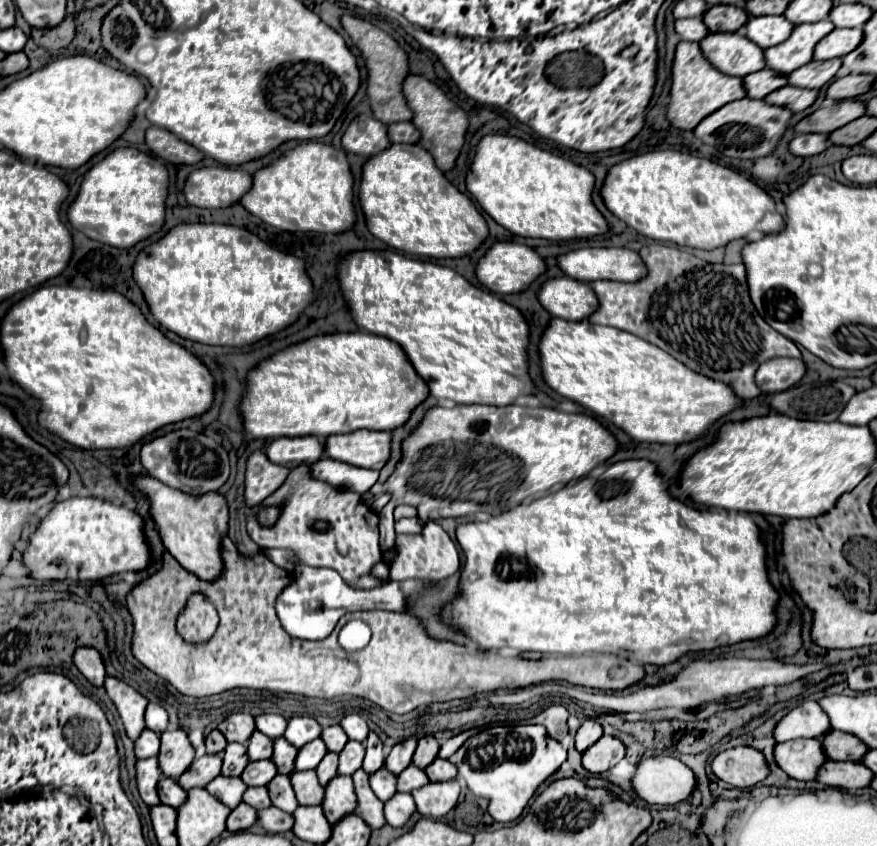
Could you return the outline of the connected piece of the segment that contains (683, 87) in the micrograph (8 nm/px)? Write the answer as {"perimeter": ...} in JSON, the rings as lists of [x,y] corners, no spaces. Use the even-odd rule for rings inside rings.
{"perimeter":[[[680,42],[676,46],[674,62],[672,62],[672,86],[670,86],[670,104],[666,110],[666,118],[674,128],[692,130],[698,120],[708,116],[710,112],[722,108],[722,104],[744,98],[746,92],[742,88],[742,78],[726,76],[712,68],[712,64],[702,56],[700,46],[696,42]]]}

